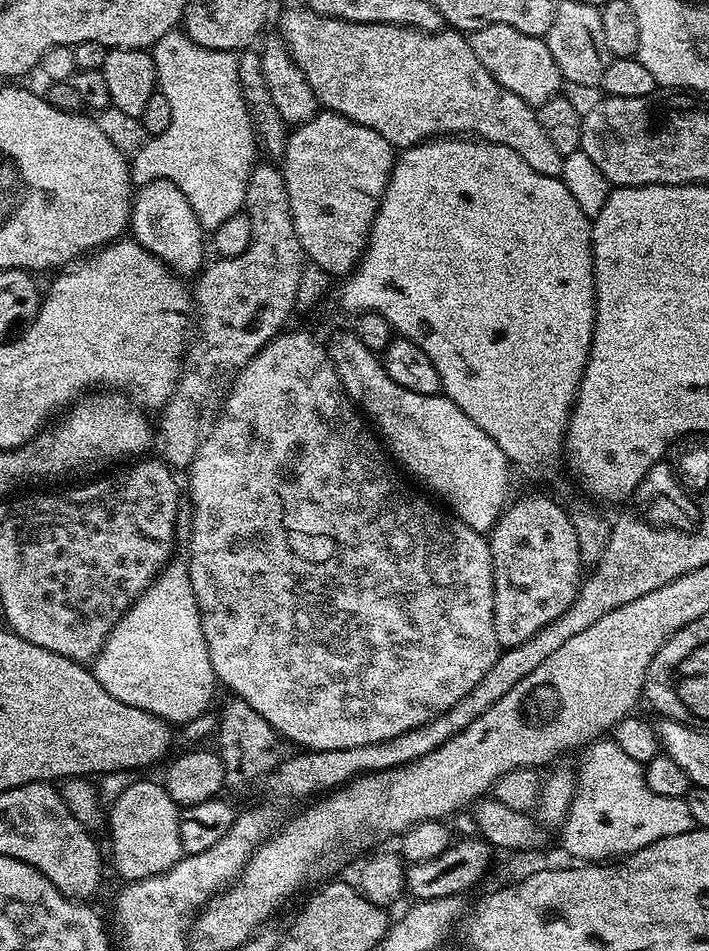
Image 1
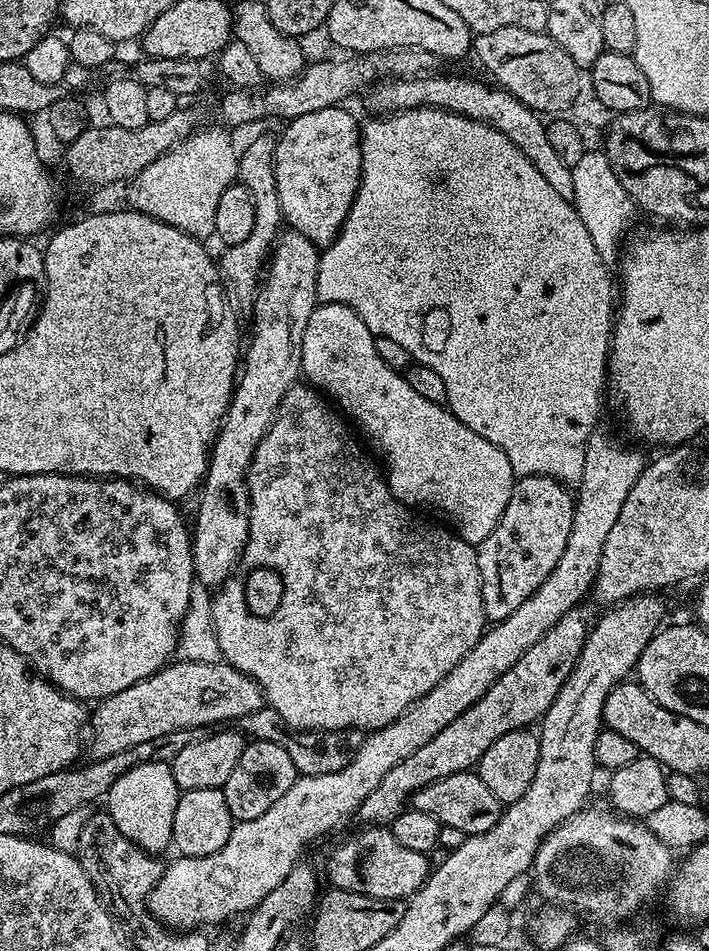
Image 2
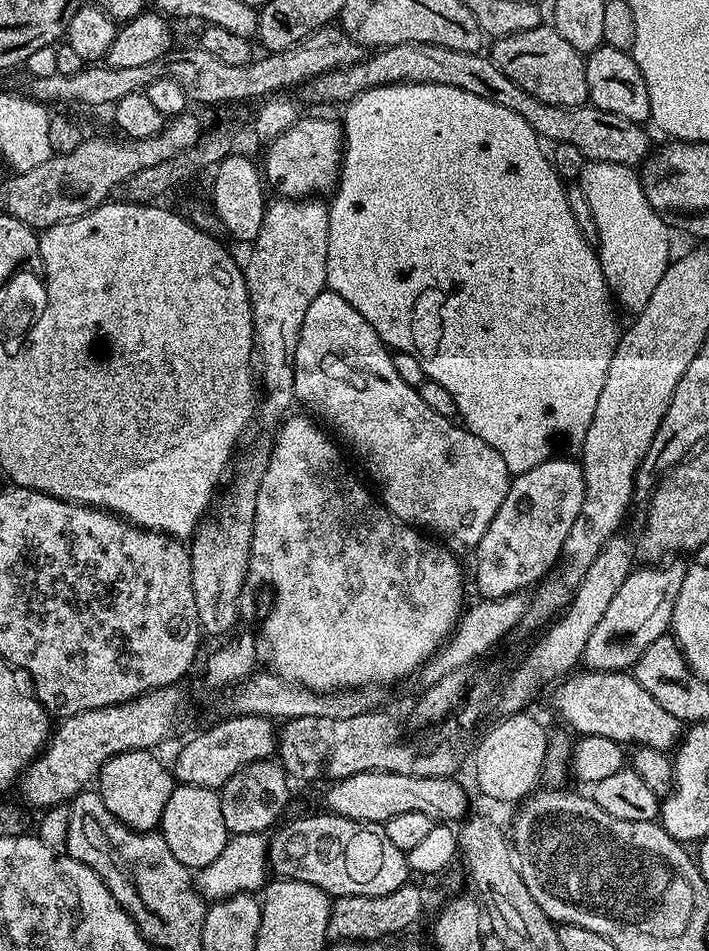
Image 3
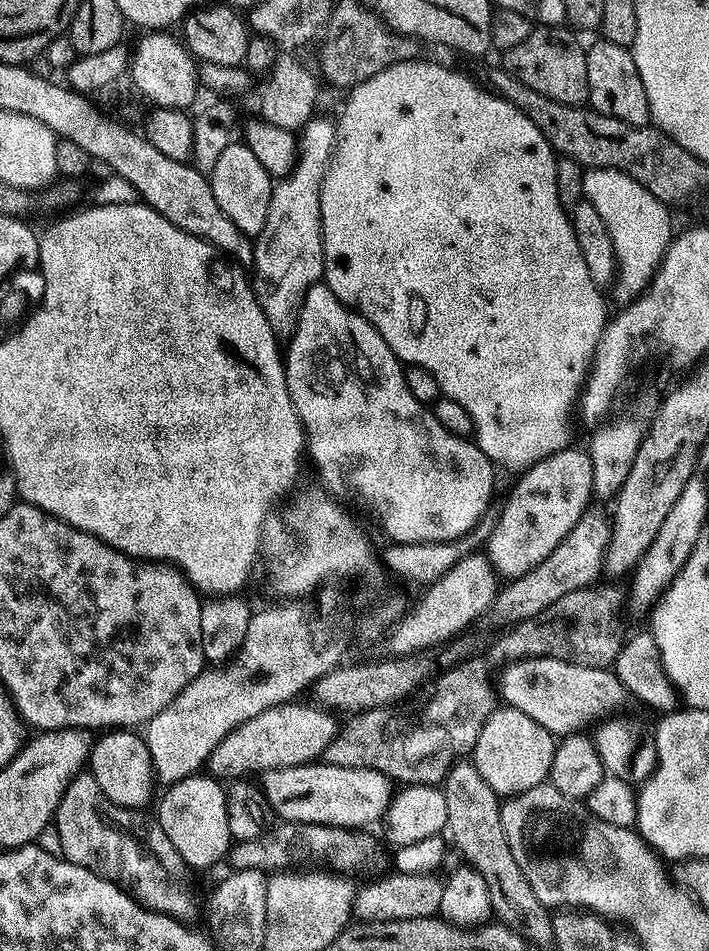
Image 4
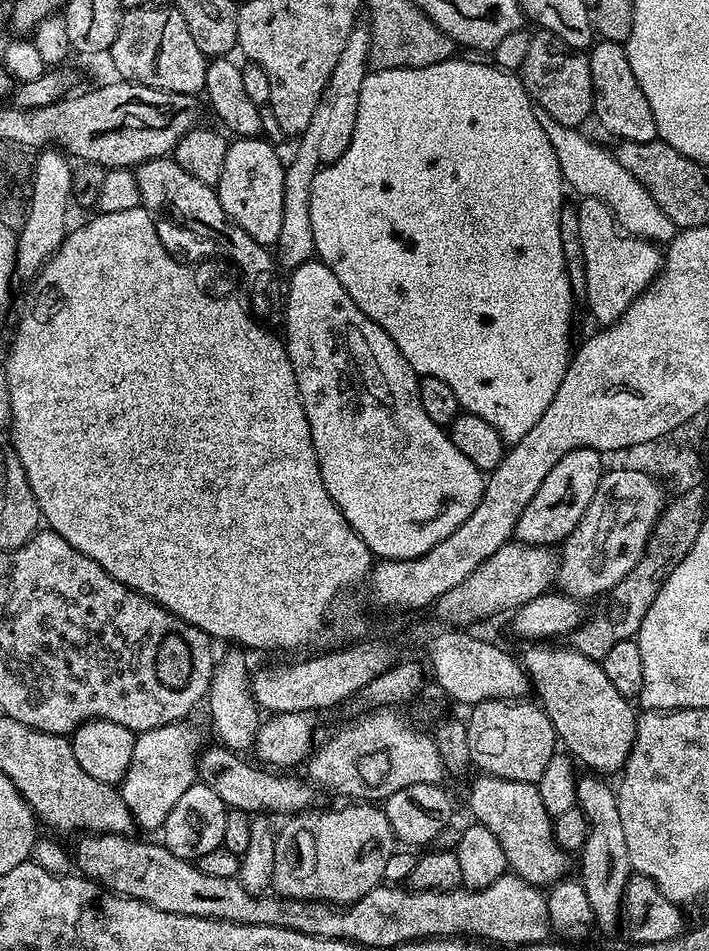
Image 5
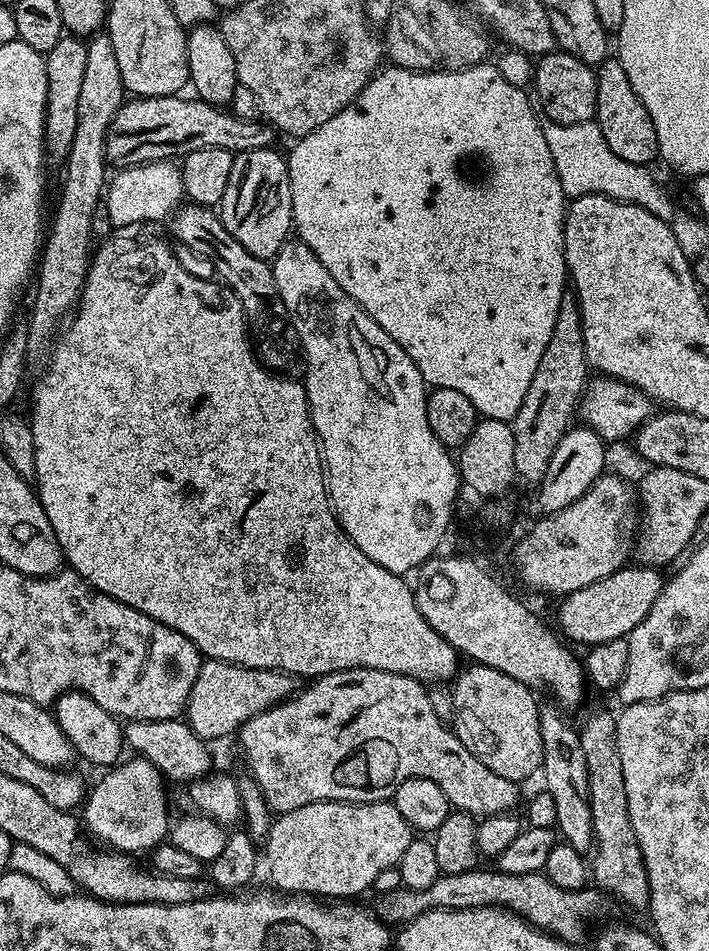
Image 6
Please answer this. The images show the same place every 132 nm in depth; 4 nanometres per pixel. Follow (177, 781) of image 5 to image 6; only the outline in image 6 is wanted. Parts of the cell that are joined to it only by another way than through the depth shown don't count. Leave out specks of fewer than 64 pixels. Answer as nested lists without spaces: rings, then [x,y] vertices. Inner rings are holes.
[[[131,759],[109,767],[105,771],[108,773],[93,788],[91,785],[82,805],[82,824],[93,837],[96,835],[101,840],[101,845],[111,851],[148,854],[159,844],[165,843],[170,832],[168,792],[164,789],[166,780],[149,760]]]

